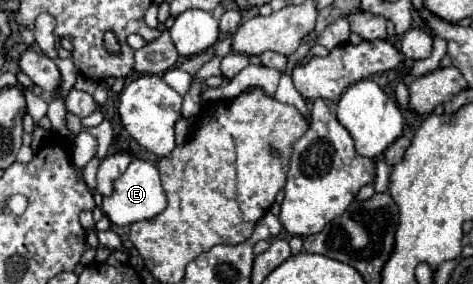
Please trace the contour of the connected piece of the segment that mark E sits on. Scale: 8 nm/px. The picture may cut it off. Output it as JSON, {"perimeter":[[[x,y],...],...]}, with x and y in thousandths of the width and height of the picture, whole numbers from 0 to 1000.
{"perimeter":[[[285,556],[268,585],[268,599],[243,634],[239,683],[235,690],[218,690],[214,739],[230,768],[235,789],[268,796],[268,789],[281,789],[281,782],[294,782],[294,775],[328,768],[332,754],[340,754],[349,739],[349,718],[353,718],[353,704],[349,704],[349,676],[340,662],[340,627],[336,627],[332,585],[311,570],[311,563]]]}

